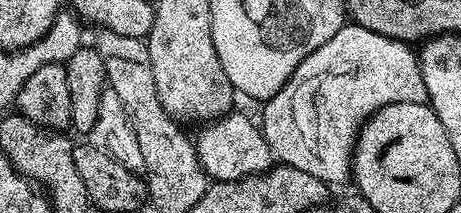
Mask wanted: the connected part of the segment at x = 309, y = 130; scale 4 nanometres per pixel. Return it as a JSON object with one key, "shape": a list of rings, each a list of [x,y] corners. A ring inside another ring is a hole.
{"shape":[[[343,25],[336,37],[324,41],[324,45],[316,49],[316,53],[308,53],[308,57],[300,61],[290,80],[271,99],[261,104],[260,130],[271,152],[277,153],[279,164],[311,172],[327,185],[334,185],[351,178],[354,142],[371,115],[375,115],[384,105],[425,102],[427,97],[424,77],[415,48],[411,44],[372,33],[372,29]]]}

